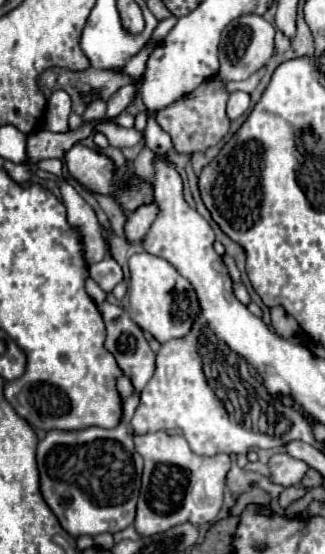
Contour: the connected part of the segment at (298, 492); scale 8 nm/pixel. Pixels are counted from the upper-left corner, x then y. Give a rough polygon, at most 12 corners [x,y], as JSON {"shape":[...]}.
{"shape":[[286,488],[280,504],[286,508],[290,502],[304,496],[304,488]]}

